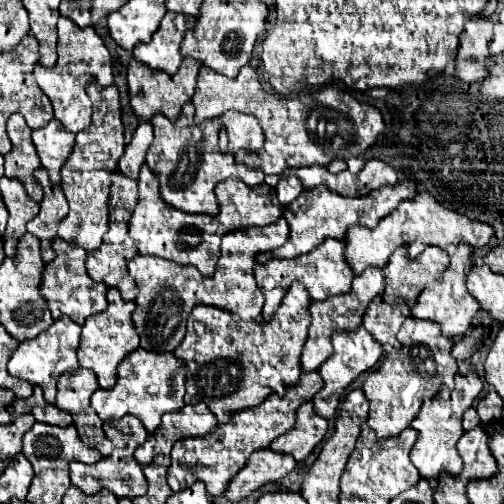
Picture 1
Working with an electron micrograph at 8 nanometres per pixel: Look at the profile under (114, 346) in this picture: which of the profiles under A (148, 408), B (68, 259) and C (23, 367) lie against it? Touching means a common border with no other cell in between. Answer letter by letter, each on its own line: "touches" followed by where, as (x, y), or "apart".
A: touches (117, 370)
B: touches (99, 311)
C: touches (78, 346)

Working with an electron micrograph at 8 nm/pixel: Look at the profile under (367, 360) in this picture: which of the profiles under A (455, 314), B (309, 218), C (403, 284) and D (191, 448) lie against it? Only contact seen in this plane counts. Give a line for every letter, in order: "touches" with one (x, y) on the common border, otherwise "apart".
A: apart
B: apart
C: touches (371, 334)
D: touches (322, 384)

